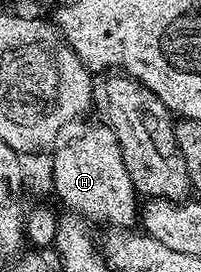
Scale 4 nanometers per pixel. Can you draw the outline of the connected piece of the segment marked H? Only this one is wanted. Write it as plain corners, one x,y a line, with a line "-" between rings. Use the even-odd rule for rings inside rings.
107,125
88,127
73,143
68,143
52,159
52,187
56,195
76,215
92,223
112,223
113,228
128,229
138,219
138,196
126,173
118,137

